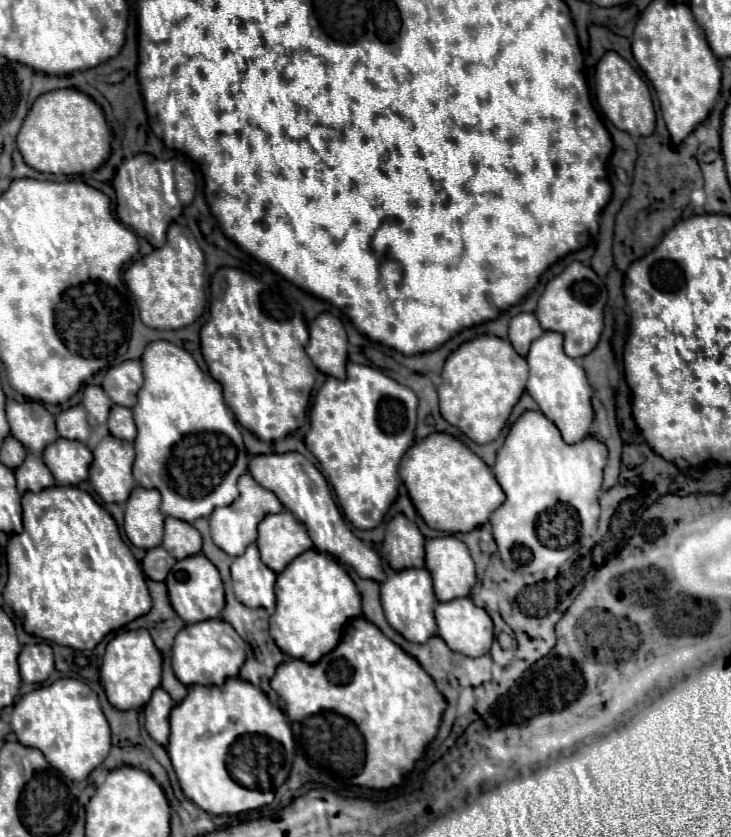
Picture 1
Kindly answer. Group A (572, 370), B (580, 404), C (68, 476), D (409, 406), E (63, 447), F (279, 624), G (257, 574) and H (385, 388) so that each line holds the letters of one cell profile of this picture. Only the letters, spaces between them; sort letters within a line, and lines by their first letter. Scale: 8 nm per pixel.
A B
C E
D H
F
G

